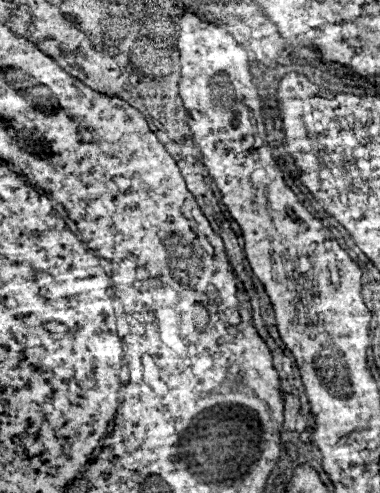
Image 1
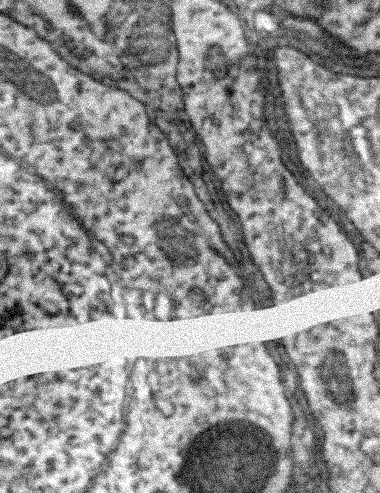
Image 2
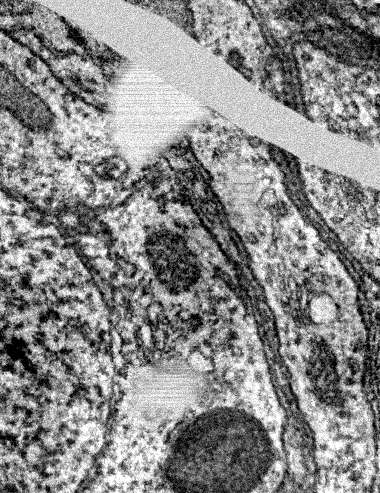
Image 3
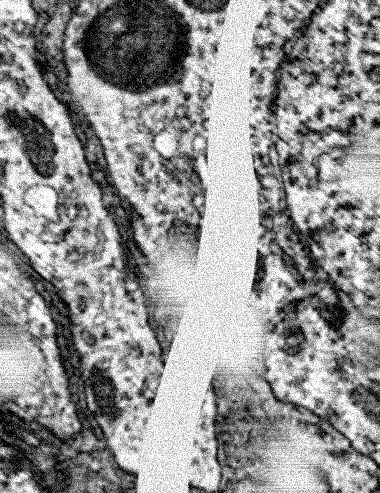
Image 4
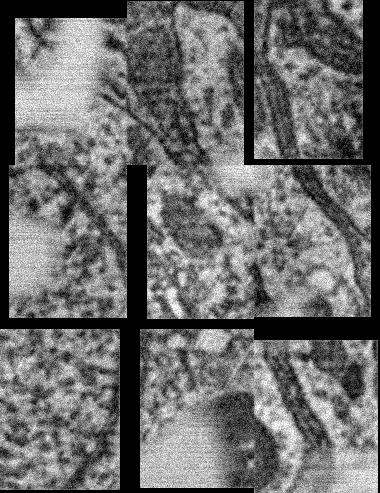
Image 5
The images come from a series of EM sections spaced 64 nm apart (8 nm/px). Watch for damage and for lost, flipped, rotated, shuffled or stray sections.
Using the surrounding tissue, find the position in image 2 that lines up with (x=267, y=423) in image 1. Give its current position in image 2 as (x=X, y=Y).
(x=272, y=441)

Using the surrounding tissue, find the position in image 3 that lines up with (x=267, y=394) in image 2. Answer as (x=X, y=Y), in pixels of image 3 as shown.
(x=258, y=386)

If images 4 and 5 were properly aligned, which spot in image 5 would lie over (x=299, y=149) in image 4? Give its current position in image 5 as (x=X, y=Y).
(x=93, y=343)

